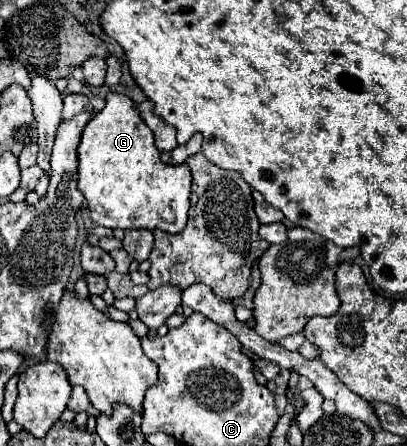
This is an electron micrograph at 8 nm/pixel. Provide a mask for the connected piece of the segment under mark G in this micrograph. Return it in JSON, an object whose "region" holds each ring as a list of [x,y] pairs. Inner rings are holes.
{"region":[[[109,92],[105,108],[85,126],[79,144],[79,190],[83,192],[91,220],[107,228],[159,228],[179,232],[185,228],[191,196],[191,172],[187,164],[163,164],[151,130],[141,120],[137,106],[125,94]]]}

